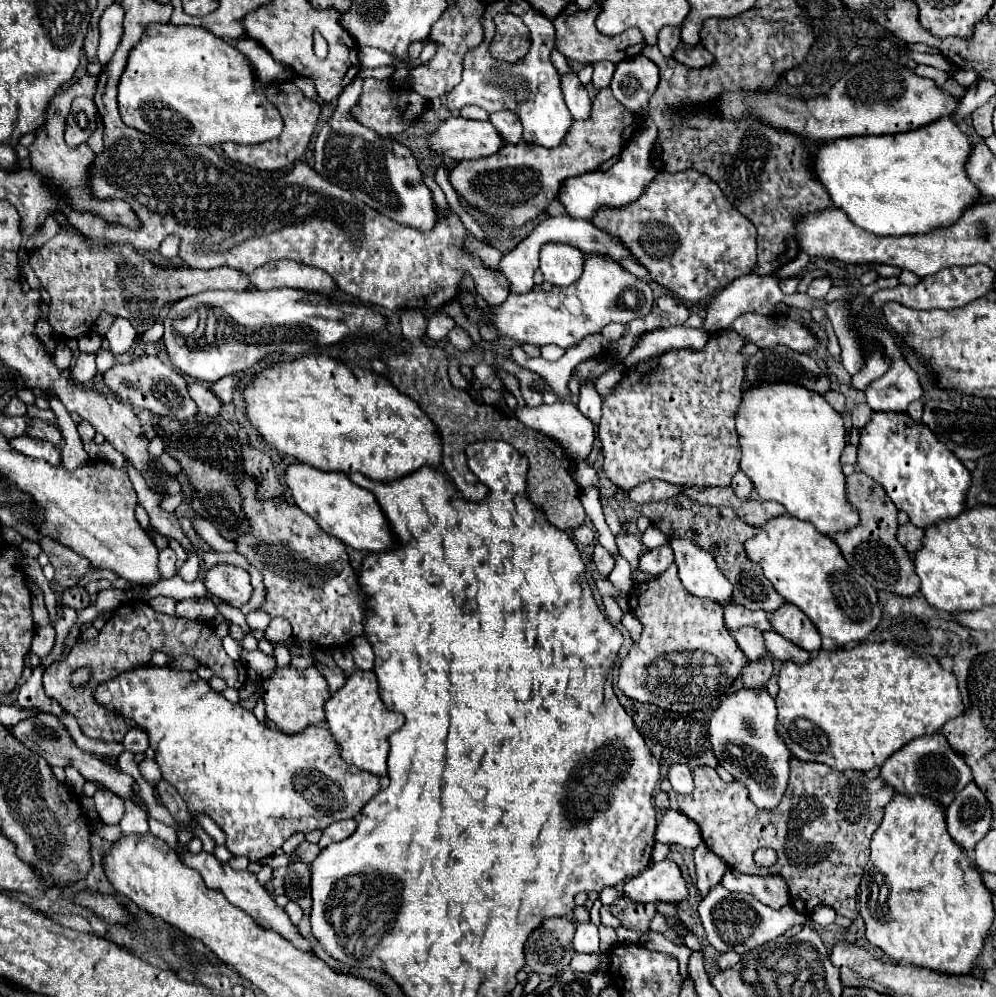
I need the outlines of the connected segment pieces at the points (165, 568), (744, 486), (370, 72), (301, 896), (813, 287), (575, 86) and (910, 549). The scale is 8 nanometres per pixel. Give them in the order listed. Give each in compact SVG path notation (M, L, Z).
M165 547L159 551L159 571L165 579L173 577L177 571L175 571L175 563L177 563L177 557L175 557L175 551Z
M739 471L735 477L733 477L733 483L731 483L733 491L741 497L741 499L747 499L751 495L751 489L753 489L753 483L747 479L747 475L743 471Z
M379 67L379 69L361 69L359 75L365 77L375 77L375 79L389 79L391 77L391 67Z
M293 859L289 863L289 873L285 875L285 895L295 901L305 915L311 913L311 871L309 863Z
M817 277L817 279L811 281L811 285L807 289L807 295L811 299L823 299L829 289L831 289L831 279L829 277Z
M571 71L561 75L561 91L573 119L587 119L591 113L591 99L587 95L587 89L579 83L577 73Z
M905 523L905 525L899 525L897 529L897 539L899 543L905 547L905 551L909 555L913 555L917 549L919 549L919 543L923 539L923 529L921 527L915 527L913 523Z

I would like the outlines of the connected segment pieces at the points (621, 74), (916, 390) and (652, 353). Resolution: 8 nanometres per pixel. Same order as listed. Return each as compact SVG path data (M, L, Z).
M635 55L617 63L611 79L611 91L619 103L639 113L647 109L649 97L655 93L659 83L657 65L645 55Z
M863 321L861 325L865 325L865 329L861 331L863 335L869 335L869 337L875 337L877 341L883 341L885 353L893 361L891 369L867 387L867 393L865 393L867 405L871 405L873 411L895 411L895 413L907 411L907 405L911 401L923 397L923 389L917 381L915 371L903 359L891 333L879 331L873 323L867 323L867 321Z
M671 327L671 329L659 329L651 331L639 337L633 351L627 355L625 365L631 367L639 361L659 357L673 349L703 349L709 339L709 333L705 329L687 329L687 327Z

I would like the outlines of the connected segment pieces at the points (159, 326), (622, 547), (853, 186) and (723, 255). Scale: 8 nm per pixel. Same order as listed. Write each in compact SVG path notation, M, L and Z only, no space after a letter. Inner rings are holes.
M157 322L152 327L137 337L137 342L144 344L153 344L159 341L164 332L164 325L162 322Z
M619 533L615 537L615 543L617 543L617 551L623 559L627 559L631 563L633 569L637 569L637 563L639 563L639 557L643 553L643 547L641 547L641 539L637 535L631 535L631 533Z
M943 117L917 131L879 137L837 139L819 149L813 157L817 179L829 191L835 207L843 209L849 219L875 235L917 235L931 233L939 227L951 227L965 209L979 199L977 187L967 179L967 159L971 157L971 139L949 119Z
M691 169L681 173L659 173L637 201L625 207L601 207L591 217L591 223L603 233L619 239L631 251L635 261L649 271L655 283L671 289L685 301L703 301L705 297L711 297L737 277L749 275L757 261L755 227L747 221L747 217L731 207L721 189L707 175Z

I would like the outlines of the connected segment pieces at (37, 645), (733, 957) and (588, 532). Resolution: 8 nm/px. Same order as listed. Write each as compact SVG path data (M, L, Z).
M49 619L49 623L45 627L37 629L31 651L37 653L41 659L45 659L49 655L49 651L53 649L53 643L55 643L55 623Z
M729 951L729 953L723 953L723 955L717 959L717 963L715 963L715 965L717 965L719 969L729 969L729 967L737 965L737 963L739 963L739 959L741 959L741 957L739 957L735 951Z
M581 525L581 527L575 529L573 537L575 537L575 541L581 543L581 545L591 545L593 539L595 539L595 533L593 533L593 529L591 529L589 525Z

